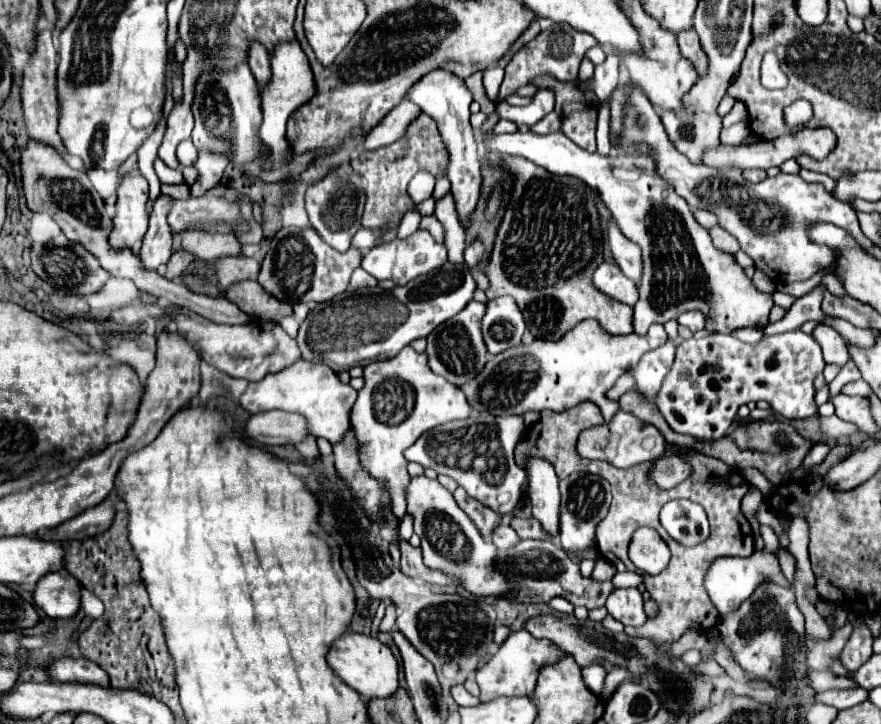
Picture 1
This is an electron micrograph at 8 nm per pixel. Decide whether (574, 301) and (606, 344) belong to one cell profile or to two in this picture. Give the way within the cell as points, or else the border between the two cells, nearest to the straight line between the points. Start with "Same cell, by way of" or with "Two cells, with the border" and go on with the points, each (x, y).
Two cells, with the border (555, 341), (562, 335), (565, 335), (566, 331), (579, 325), (580, 321), (591, 318), (598, 320), (600, 325), (612, 335), (629, 335), (633, 332)

